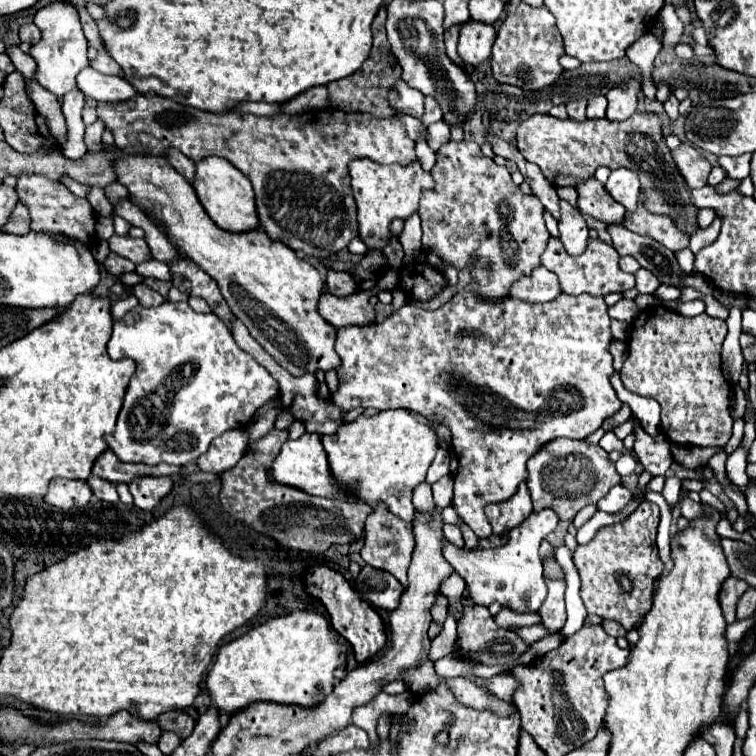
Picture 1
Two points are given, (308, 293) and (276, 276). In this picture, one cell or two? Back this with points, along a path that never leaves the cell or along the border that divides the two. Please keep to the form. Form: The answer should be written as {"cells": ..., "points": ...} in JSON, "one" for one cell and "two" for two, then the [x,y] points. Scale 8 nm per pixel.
{"cells":"one","points":[[290,282]]}

